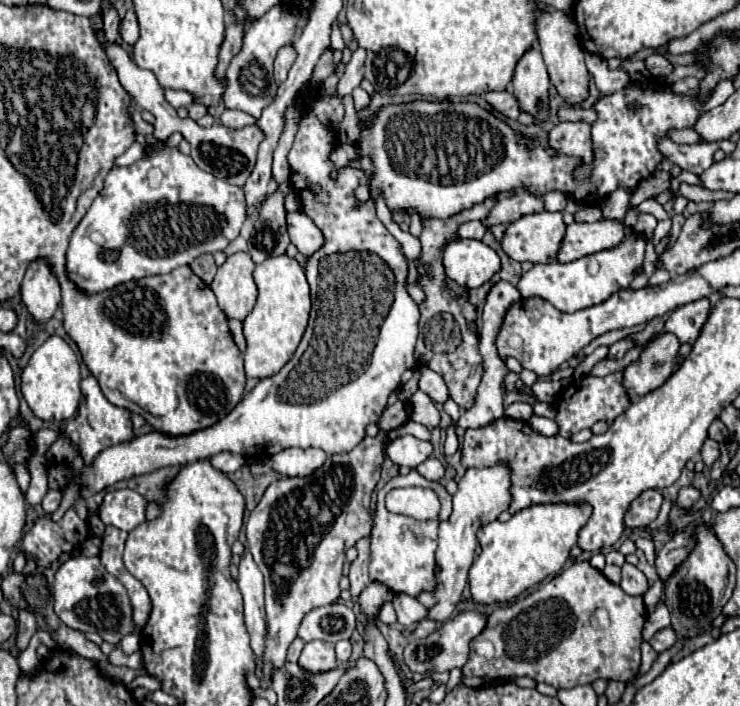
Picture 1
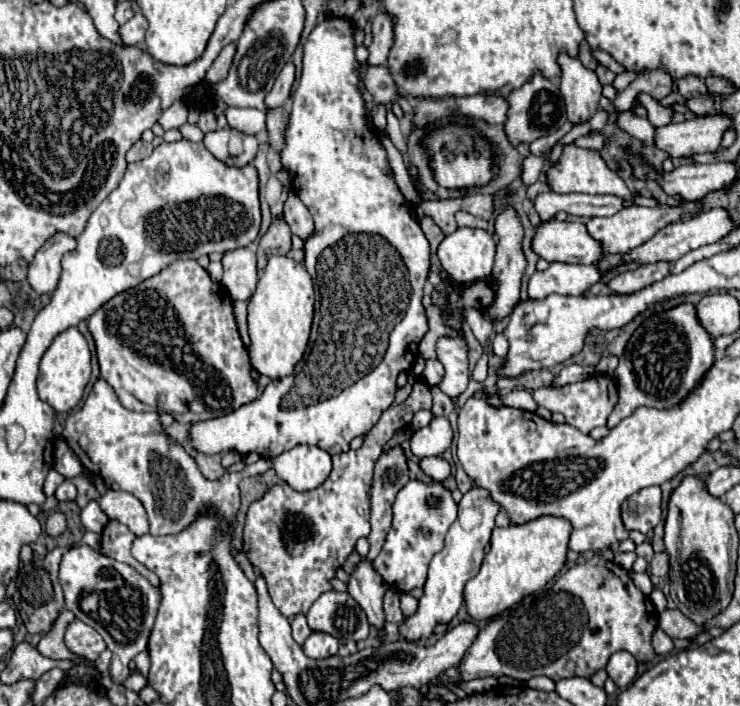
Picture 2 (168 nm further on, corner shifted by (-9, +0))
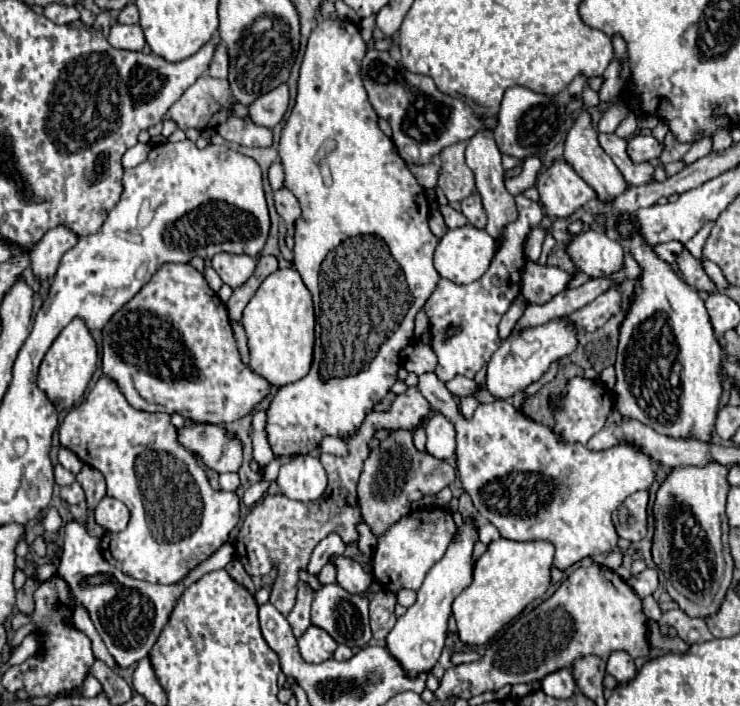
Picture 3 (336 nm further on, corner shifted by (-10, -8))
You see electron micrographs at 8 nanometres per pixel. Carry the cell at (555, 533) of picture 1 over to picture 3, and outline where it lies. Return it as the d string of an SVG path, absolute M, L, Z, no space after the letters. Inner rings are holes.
M506 538L490 542L486 552L474 558L472 584L466 586L452 604L460 642L472 648L488 644L532 600L542 598L550 586L552 558L554 546L550 542L514 542Z

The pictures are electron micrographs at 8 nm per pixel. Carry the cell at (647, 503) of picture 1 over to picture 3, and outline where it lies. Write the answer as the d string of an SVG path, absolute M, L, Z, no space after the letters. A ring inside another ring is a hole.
M640 490L630 494L612 514L612 522L620 538L640 542L646 536L646 508L648 492Z

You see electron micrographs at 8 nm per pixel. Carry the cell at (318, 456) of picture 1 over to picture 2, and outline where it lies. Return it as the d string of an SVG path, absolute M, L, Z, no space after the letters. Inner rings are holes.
M295 446L273 458L277 476L293 490L311 490L331 472L331 454L317 446Z

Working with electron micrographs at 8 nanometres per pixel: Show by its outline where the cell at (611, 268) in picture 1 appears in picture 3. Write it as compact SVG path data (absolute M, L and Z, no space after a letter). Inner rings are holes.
M528 260L522 274L522 296L528 304L544 304L558 292L564 292L572 276L554 266L542 266Z

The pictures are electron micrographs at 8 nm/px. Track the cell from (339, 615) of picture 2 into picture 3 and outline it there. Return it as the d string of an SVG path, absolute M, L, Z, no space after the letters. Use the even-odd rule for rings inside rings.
M372 578L372 584L366 592L362 594L352 594L346 592L344 588L340 588L338 584L328 584L322 586L320 592L316 592L316 598L312 602L312 624L324 628L336 642L346 644L346 646L368 646L368 642L372 640L372 632L370 632L370 622L368 622L368 602L370 602L370 594L378 592L380 584Z

